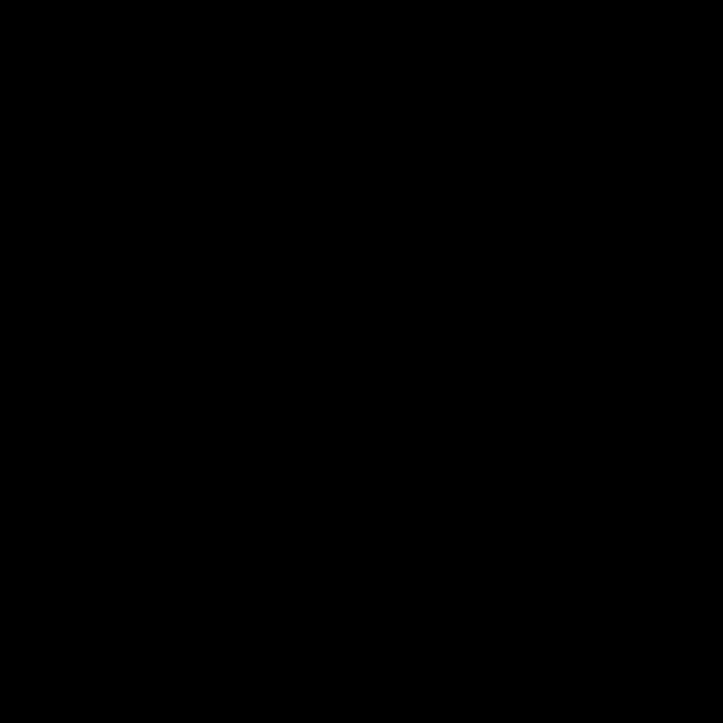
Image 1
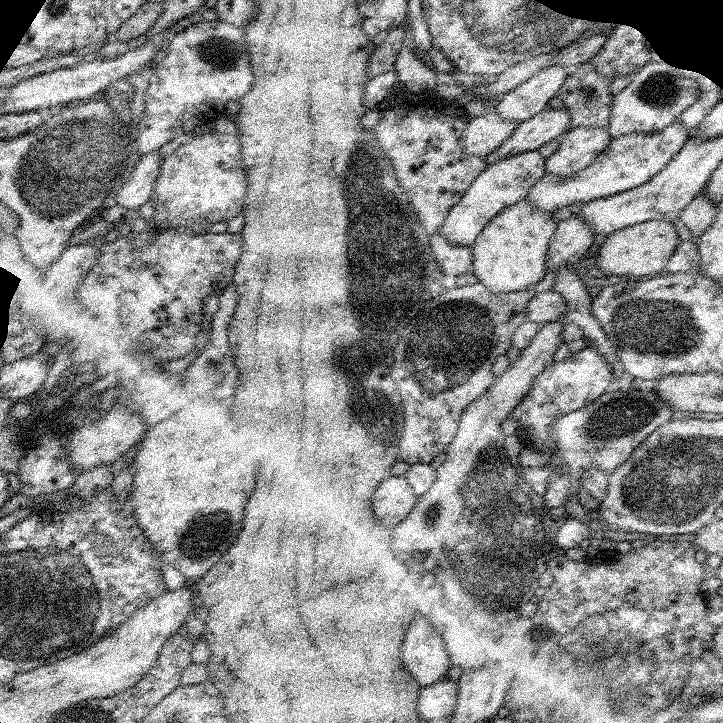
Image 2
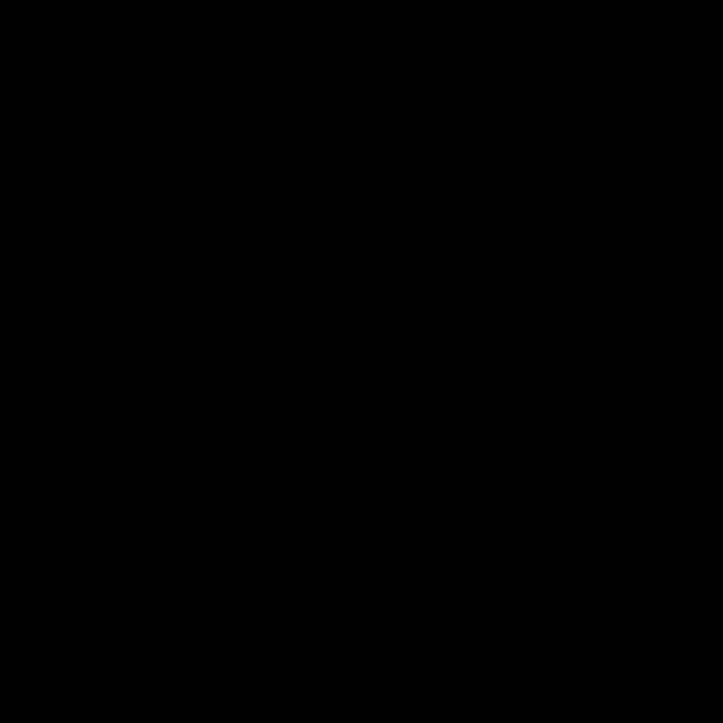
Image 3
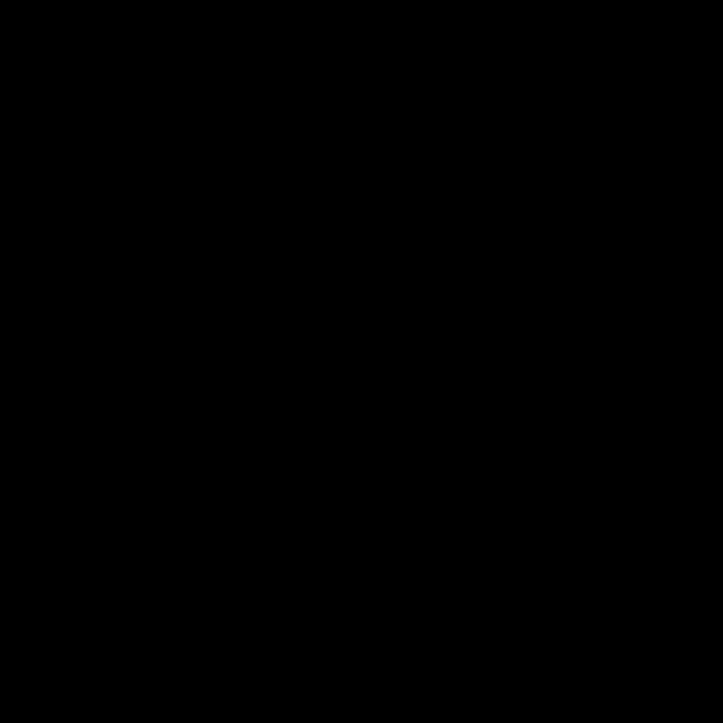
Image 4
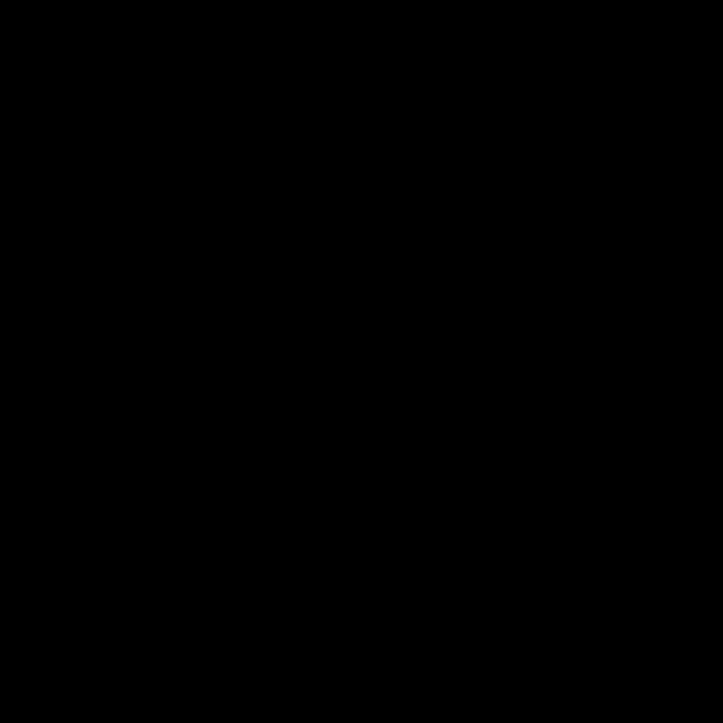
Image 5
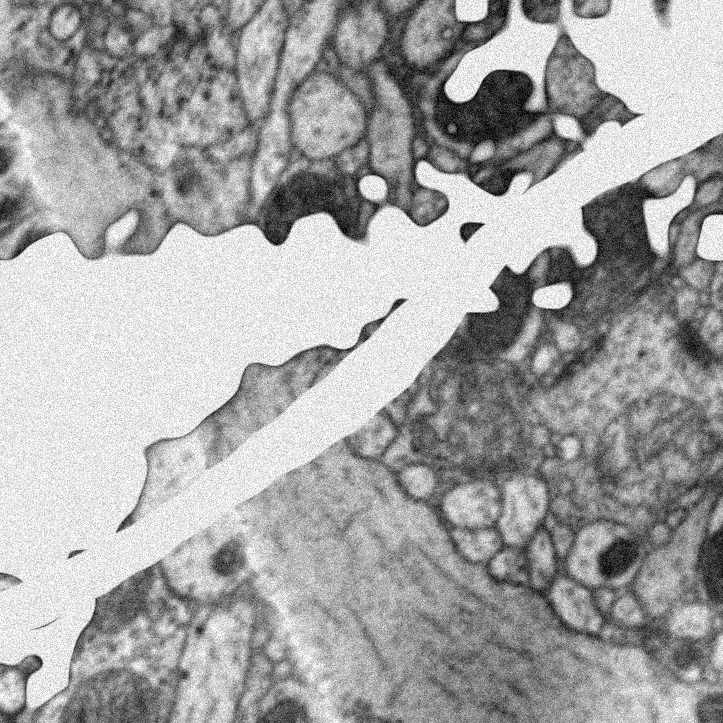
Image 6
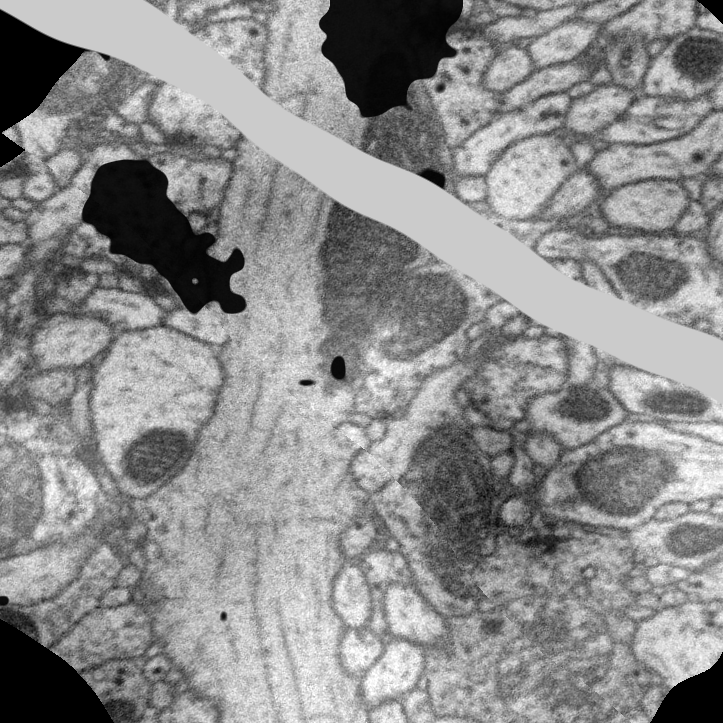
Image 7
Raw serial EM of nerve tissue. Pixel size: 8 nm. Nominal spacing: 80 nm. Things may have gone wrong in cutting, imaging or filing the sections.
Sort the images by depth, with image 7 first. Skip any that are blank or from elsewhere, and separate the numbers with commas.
7, 2, 6

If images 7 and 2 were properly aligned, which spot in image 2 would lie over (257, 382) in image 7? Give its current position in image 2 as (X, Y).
(269, 426)

